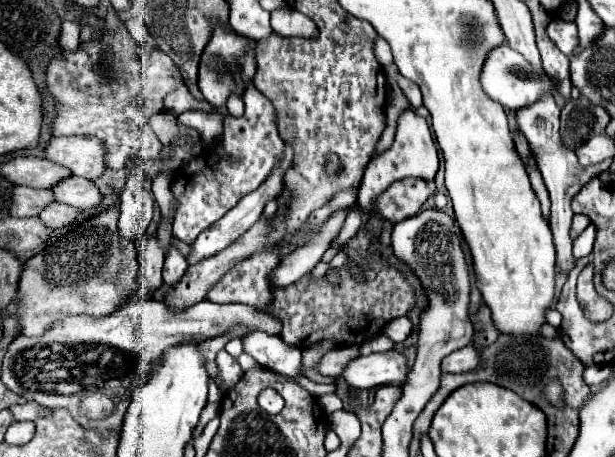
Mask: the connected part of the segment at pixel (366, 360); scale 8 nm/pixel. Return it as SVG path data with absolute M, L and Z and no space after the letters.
M384 351L348 361L342 379L354 389L372 389L378 385L390 385L394 381L404 383L406 375L406 357L398 351Z

